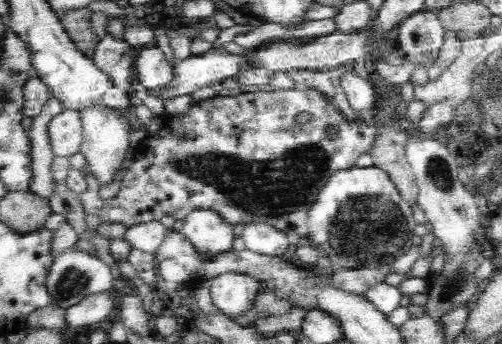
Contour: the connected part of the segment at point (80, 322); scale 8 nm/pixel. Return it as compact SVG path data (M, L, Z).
M110 290L85 296L78 304L65 306L67 326L78 328L105 320L113 311L114 300L115 290Z

